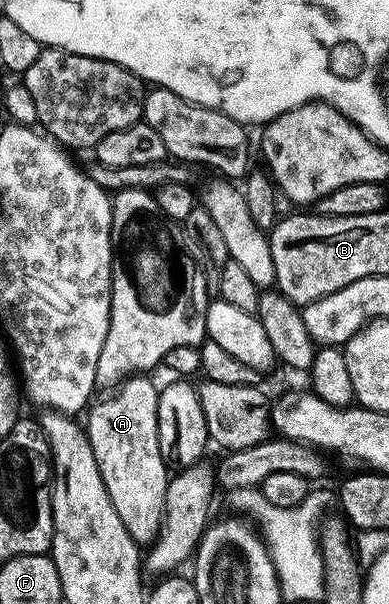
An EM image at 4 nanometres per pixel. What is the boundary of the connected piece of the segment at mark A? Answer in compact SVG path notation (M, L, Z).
M132 377L112 394L112 399L90 408L91 416L85 419L85 430L93 457L97 457L97 469L101 473L101 481L105 481L105 489L109 493L109 501L113 501L113 509L117 509L117 517L121 517L121 525L133 537L136 545L151 545L159 537L159 529L163 525L165 509L165 493L169 478L169 464L161 453L159 430L157 429L157 405L159 391L147 377Z

